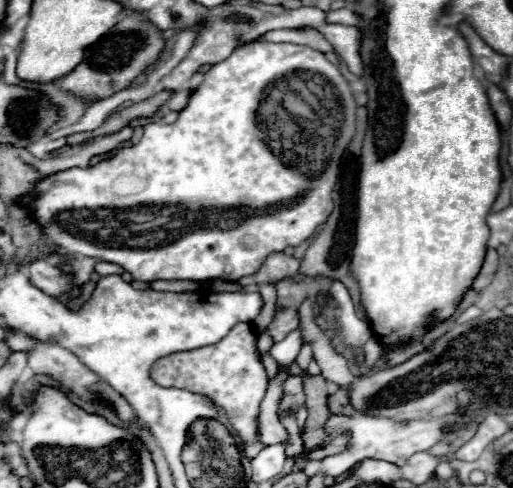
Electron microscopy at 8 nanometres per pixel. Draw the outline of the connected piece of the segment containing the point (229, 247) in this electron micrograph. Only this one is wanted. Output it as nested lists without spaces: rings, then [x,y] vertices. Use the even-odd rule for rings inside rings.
[[[250,42],[238,46],[230,58],[214,64],[206,74],[204,82],[192,92],[188,106],[178,114],[178,120],[170,126],[152,122],[144,128],[144,134],[138,144],[120,148],[110,160],[98,162],[96,166],[86,168],[70,168],[56,174],[50,174],[46,178],[40,178],[34,184],[34,192],[26,204],[22,204],[28,210],[28,216],[40,226],[42,236],[48,244],[56,246],[58,254],[64,256],[88,256],[98,258],[106,262],[114,262],[122,266],[126,272],[132,274],[138,282],[156,282],[156,280],[228,280],[236,282],[242,276],[254,274],[268,254],[282,252],[288,246],[298,246],[304,240],[308,240],[318,226],[326,222],[332,210],[332,190],[338,180],[340,172],[340,160],[354,136],[356,130],[356,102],[352,96],[352,90],[340,70],[330,64],[322,52],[312,50],[308,46],[296,46],[296,44],[270,44],[270,42]],[[290,96],[294,102],[306,102],[310,106],[308,116],[294,116],[288,112]]]

